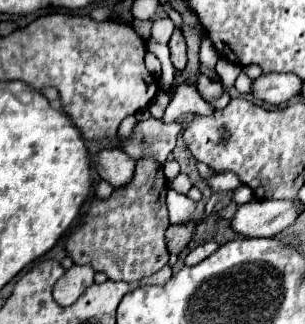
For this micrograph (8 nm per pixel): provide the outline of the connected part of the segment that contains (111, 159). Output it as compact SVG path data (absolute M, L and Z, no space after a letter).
M103 148L97 154L95 170L113 188L119 188L119 186L125 186L133 178L135 160L127 152L119 150L119 148L113 148L113 150L111 148Z

